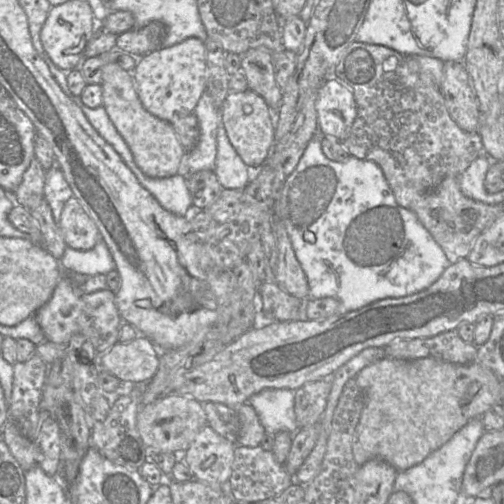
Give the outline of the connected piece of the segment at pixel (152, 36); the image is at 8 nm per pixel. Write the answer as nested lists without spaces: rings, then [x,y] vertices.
[[[158,20],[142,28],[132,28],[117,36],[116,48],[140,58],[160,47],[166,37],[167,27]]]

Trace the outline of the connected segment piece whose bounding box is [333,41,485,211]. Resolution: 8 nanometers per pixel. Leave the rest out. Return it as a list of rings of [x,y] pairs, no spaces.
[[[355,41],[351,43],[343,52],[341,59],[333,69],[333,74],[352,91],[357,105],[357,115],[349,133],[337,142],[344,147],[350,156],[355,156],[356,158],[362,160],[373,161],[381,168],[384,177],[393,192],[395,200],[400,206],[413,211],[419,201],[429,192],[437,188],[444,179],[449,177],[459,178],[459,176],[475,159],[477,159],[481,154],[485,154],[483,152],[484,147],[478,131],[465,132],[460,129],[457,123],[450,116],[445,105],[444,97],[438,85],[428,73],[421,69],[414,57],[405,56],[383,45],[367,44]]]

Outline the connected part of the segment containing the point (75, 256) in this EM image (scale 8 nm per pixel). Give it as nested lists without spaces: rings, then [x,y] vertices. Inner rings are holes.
[[[103,238],[86,251],[67,246],[59,263],[63,271],[86,276],[106,275],[116,269],[115,261]]]

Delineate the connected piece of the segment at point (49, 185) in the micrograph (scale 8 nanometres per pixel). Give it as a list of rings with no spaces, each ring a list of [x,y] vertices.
[[[56,158],[45,175],[44,199],[52,209],[54,220],[60,222],[65,203],[73,196],[73,191],[66,181],[61,165]]]

